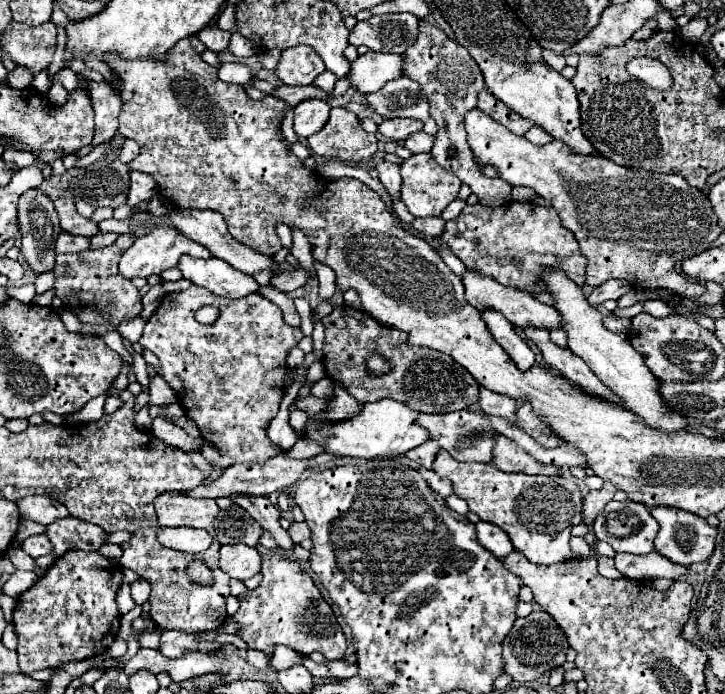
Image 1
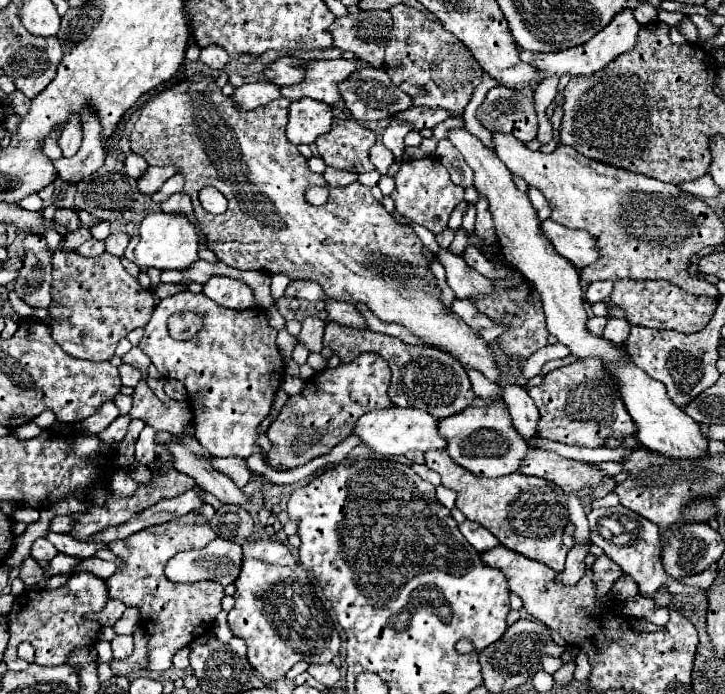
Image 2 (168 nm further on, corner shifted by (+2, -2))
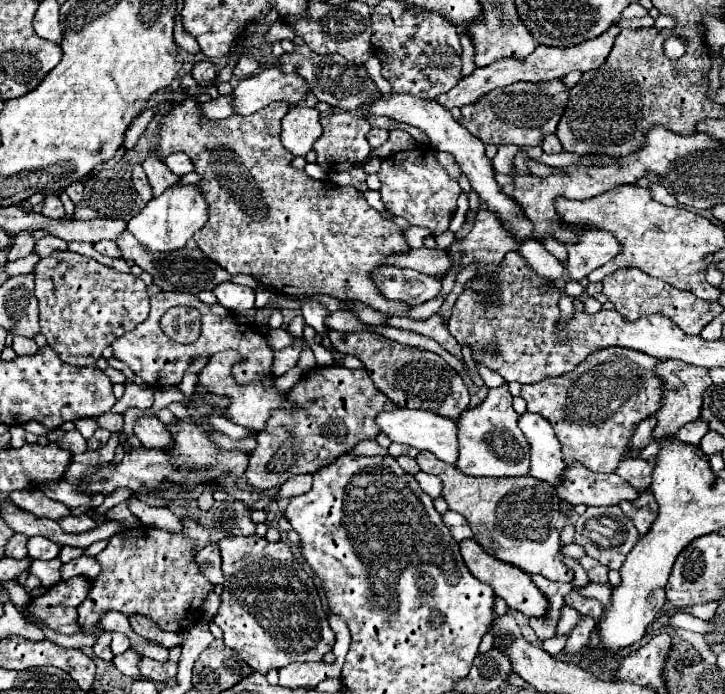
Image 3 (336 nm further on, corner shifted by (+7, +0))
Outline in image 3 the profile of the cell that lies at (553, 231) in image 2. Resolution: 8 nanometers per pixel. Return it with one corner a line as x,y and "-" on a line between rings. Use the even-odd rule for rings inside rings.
576,227
576,243
568,243
568,261
566,269
574,281
588,277
594,269
602,267
606,261
620,251
620,243
610,237
610,233
592,229
592,227

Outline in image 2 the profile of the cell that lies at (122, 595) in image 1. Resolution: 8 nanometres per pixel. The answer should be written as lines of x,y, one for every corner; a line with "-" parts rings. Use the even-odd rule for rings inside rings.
109,599
107,601
107,605
95,615
97,619
99,619
99,623
103,625
103,627
111,627
121,615
123,615
123,611
125,611
125,605
121,603
121,601
115,601
115,599

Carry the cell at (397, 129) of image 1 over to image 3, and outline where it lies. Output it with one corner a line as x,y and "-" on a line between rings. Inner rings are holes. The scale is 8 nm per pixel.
614,23
610,25
610,29
606,33
602,33
602,37
596,37
592,41
584,41
580,45
574,45
574,47
536,47
532,55
528,55
524,61
520,59
500,59
500,61
494,61
492,65
486,65
486,67
478,67
470,77
462,77
460,83
450,89
448,93
436,97
436,101
440,101
442,107
446,109
454,109
454,107
464,107
464,105
470,105
470,103
476,103
484,93
496,89
496,87
506,87
506,85
512,85
516,81
532,81
532,83
538,83
538,81
552,81
552,79
562,79
566,77
570,71
592,71
596,67
600,67
612,45
614,45
614,39
618,37
620,33
620,25

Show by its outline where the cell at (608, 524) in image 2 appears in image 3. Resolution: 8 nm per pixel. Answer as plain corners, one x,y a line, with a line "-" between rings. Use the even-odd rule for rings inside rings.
610,505
610,507
588,507
586,513
576,519
574,525
576,525
574,543
586,547
586,555
594,557
596,561
600,561
608,569
616,569
616,571
624,563
626,553
630,553
632,547
640,539
640,533
638,533
634,521
630,521
630,517
626,517
618,505

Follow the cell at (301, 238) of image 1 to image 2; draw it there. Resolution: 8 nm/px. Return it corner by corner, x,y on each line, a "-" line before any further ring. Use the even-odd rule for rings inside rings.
291,281
287,291
285,291
289,297
297,297
297,299
309,299
313,303
317,301
325,301
327,303
327,295
323,293
321,285
315,283
315,281

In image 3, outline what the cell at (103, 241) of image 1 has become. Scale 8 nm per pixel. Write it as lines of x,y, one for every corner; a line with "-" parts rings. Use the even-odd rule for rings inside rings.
124,231
120,233
120,237
116,239
116,245
118,249
122,251
122,257
124,259
130,259
134,261
140,269
148,271
150,275
154,275
154,281
160,289
164,291
188,291
188,293
198,293
198,291
212,291
220,281
234,281
234,283
242,283
242,285
248,285
252,289
258,287
258,281
250,275
228,275
220,265
216,265
214,261
210,261
202,251
198,249
178,249
176,253
148,253
132,233

